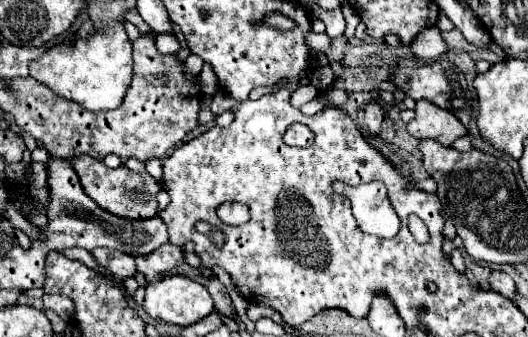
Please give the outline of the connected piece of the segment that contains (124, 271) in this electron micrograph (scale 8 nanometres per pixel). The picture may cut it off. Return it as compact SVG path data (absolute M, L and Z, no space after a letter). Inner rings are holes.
M92 249L90 253L98 265L102 265L110 271L110 277L114 281L124 281L124 279L136 275L136 263L134 263L132 255L126 255L122 251L114 251L114 249Z

